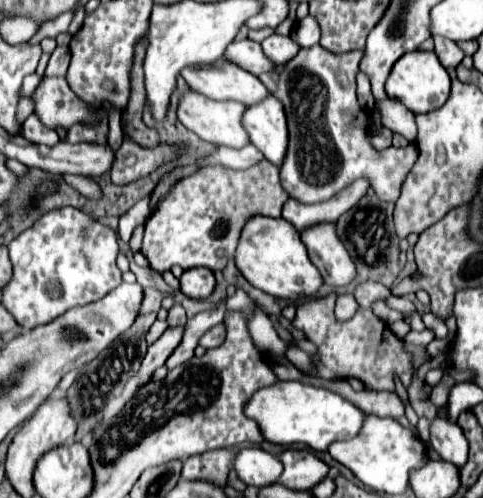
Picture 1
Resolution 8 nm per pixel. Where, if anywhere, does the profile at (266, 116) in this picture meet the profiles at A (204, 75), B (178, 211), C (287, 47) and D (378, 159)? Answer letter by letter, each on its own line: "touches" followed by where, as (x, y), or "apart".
A: touches (258, 102)
B: touches (271, 162)
C: apart
D: touches (286, 125)

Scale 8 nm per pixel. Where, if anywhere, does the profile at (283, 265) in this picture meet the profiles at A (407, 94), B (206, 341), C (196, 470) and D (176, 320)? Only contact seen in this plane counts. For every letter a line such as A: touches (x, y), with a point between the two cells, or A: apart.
A: apart
B: apart
C: apart
D: apart

